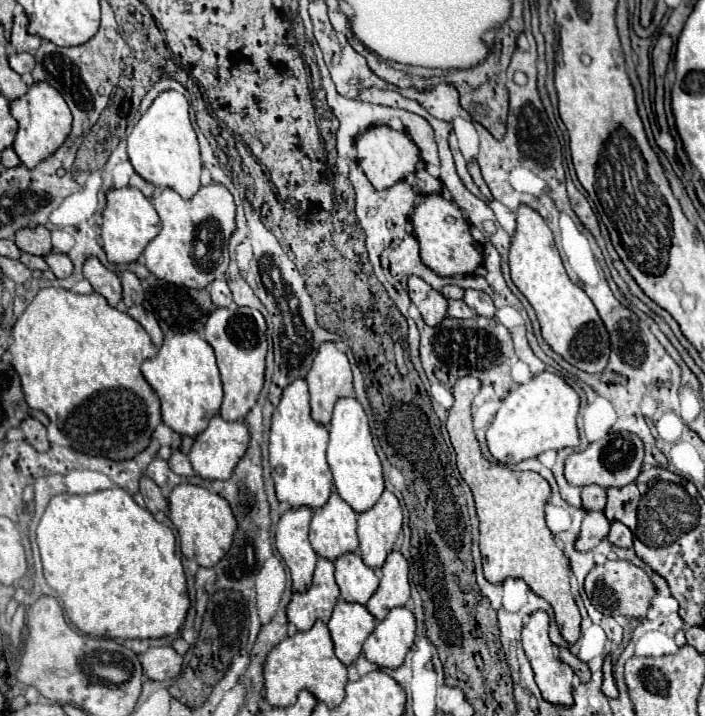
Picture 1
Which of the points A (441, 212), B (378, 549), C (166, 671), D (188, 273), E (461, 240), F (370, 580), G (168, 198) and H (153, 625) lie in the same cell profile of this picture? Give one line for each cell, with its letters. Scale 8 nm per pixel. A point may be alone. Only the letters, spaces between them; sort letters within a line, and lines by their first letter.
A E
B
C
D G
F
H

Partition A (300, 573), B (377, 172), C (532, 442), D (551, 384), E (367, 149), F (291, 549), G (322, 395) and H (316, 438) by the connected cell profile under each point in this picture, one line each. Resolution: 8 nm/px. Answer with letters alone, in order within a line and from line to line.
A F
B E
C D
G
H

